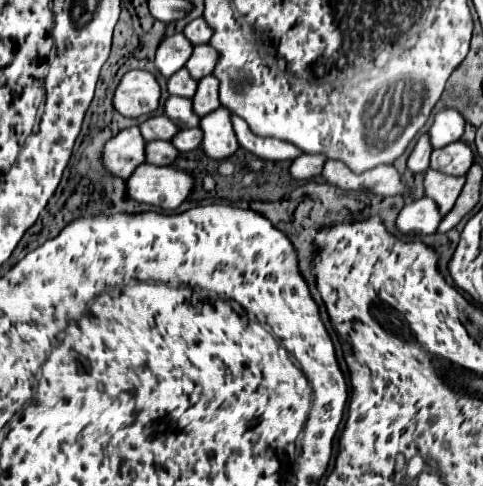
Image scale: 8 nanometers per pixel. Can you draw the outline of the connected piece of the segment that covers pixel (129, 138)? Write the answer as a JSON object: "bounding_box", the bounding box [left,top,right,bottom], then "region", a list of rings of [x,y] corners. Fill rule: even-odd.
{"bounding_box":[103,127,145,179],"region":[[[139,127],[123,129],[119,135],[105,143],[103,151],[103,165],[117,177],[129,179],[131,173],[145,163],[145,145]]]}

